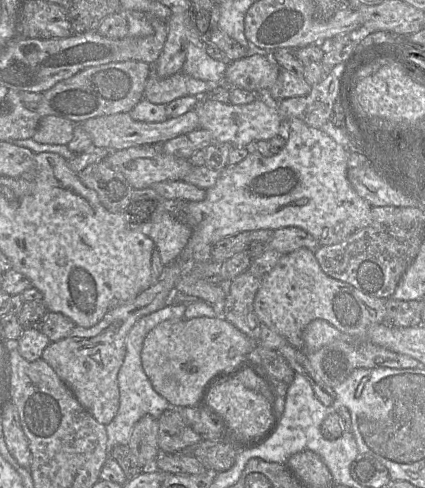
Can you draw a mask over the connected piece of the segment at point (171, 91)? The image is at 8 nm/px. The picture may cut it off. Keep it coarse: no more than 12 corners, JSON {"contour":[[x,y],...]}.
{"contour":[[152,70],[144,98],[167,105],[210,92],[214,84],[178,72],[160,78]]}

